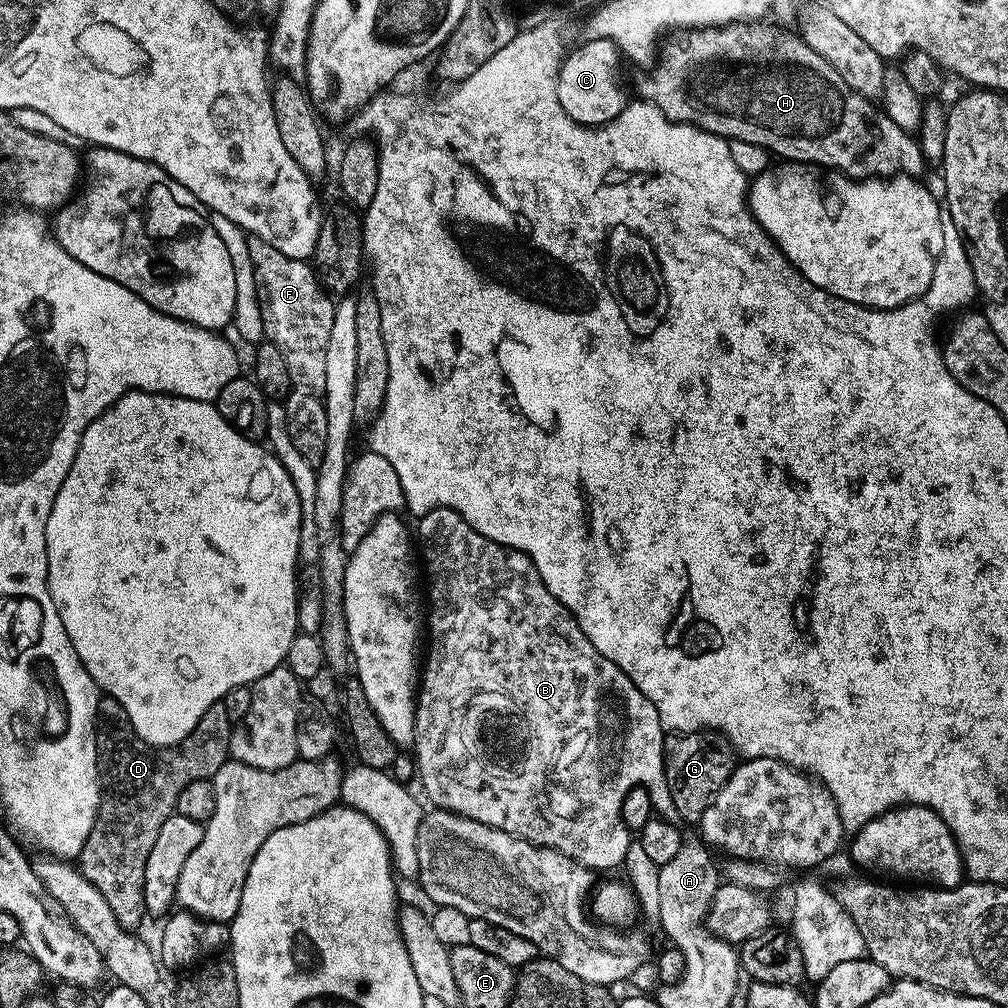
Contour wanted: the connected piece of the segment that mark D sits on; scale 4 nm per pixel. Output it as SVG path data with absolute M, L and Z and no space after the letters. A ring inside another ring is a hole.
M101 695L96 707L96 763L100 766L100 808L96 811L96 821L80 851L78 867L81 874L99 890L102 898L110 902L110 910L114 910L114 918L118 918L123 928L139 929L139 924L146 920L146 858L150 858L150 850L158 838L162 822L166 822L166 818L175 813L178 794L182 794L182 790L186 790L190 782L211 780L230 759L228 746L233 727L234 722L230 714L226 714L226 706L221 702L210 706L210 710L202 714L198 726L194 726L194 730L190 730L190 734L186 734L182 742L171 744L168 748L156 748L132 729L126 710L113 696ZM100 844L112 844L112 852L100 852Z

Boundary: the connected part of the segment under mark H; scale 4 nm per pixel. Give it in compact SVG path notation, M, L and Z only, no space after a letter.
M745 22L725 24L722 28L680 30L669 35L663 41L656 63L643 73L639 99L658 106L668 120L677 124L693 124L729 142L741 140L756 148L769 148L784 162L819 166L858 180L901 174L923 177L926 161L919 143L894 126L888 116L879 111L868 112L869 101L846 86L842 74L822 54L814 54L803 38L776 28L771 28L768 22Z

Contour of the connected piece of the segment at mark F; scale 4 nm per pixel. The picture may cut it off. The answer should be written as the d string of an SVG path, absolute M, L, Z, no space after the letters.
M249 235L247 241L265 337L282 352L291 383L297 389L323 389L326 382L326 346L330 343L337 301L325 292L315 267L308 260L286 258L282 250L274 250L270 242L258 236Z

